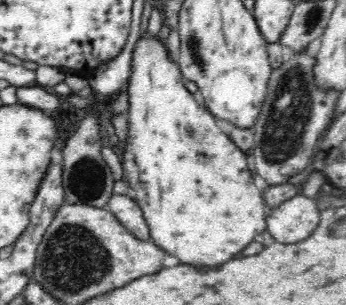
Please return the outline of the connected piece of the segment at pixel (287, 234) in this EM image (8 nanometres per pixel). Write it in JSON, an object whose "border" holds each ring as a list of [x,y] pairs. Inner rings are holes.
{"border":[[[303,193],[282,202],[267,215],[267,230],[281,244],[295,244],[313,234],[319,224],[316,197]]]}

